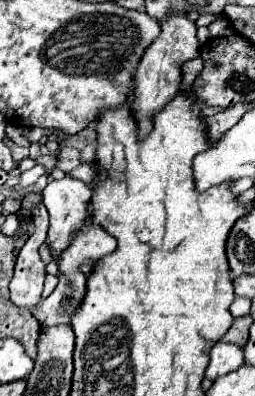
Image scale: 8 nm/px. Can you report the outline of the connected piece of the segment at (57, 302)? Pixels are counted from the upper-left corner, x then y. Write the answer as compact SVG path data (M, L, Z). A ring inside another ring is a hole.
M86 218L82 222L80 230L76 230L76 242L72 242L72 246L68 246L68 250L64 250L64 254L60 254L60 262L56 262L58 270L60 270L58 286L34 310L34 316L40 320L42 326L58 326L58 324L68 324L70 322L72 314L80 308L80 302L84 300L84 292L86 292L88 276L80 270L80 266L96 262L96 260L112 254L114 250L116 250L116 238L112 238L102 226L94 226L92 218Z

